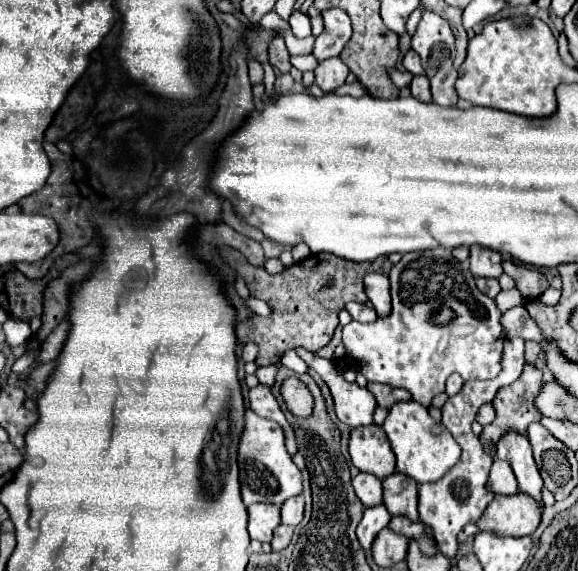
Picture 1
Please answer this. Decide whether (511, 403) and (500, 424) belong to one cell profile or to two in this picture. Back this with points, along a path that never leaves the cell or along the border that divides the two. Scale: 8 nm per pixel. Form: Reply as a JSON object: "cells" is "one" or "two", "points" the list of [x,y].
{"cells":"one","points":[[508,414]]}

